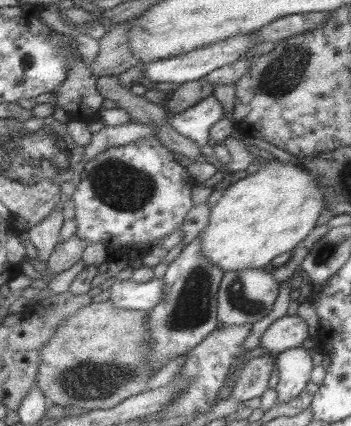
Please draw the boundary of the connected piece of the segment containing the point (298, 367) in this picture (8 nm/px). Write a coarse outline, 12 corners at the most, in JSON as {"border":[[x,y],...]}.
{"border":[[283,350],[276,356],[278,402],[305,390],[312,370],[308,350]]}

